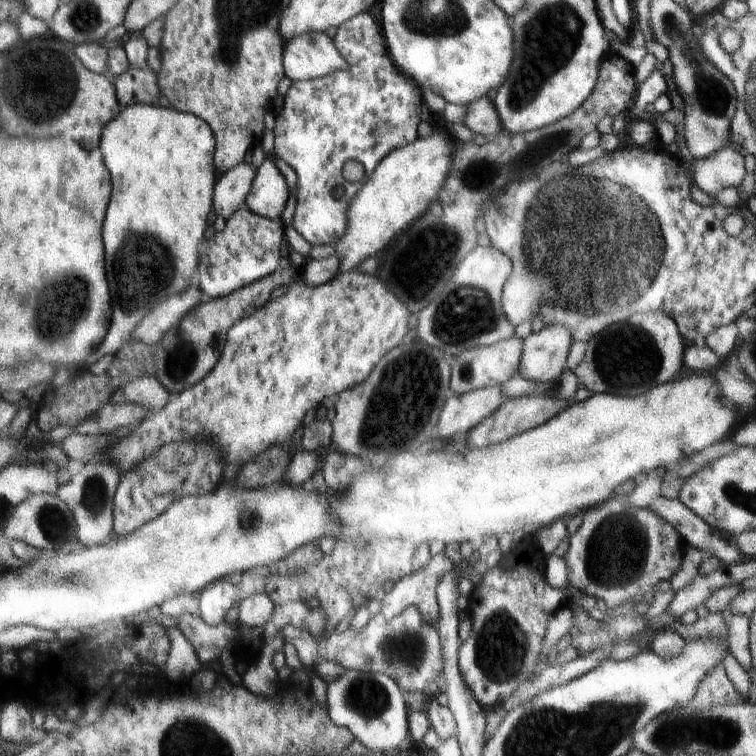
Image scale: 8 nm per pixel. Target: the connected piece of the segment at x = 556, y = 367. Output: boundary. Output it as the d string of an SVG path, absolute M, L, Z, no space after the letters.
M560 324L544 326L539 332L532 332L523 340L519 372L522 377L534 382L560 381L566 367L572 334L568 326Z

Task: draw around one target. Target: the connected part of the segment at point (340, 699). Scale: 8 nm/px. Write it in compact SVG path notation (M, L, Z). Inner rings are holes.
M346 669L342 676L328 684L326 706L330 720L333 720L338 726L347 728L370 752L400 749L410 741L408 708L406 708L404 696L397 682L385 674Z

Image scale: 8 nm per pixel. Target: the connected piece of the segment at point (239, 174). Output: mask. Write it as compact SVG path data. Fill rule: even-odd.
M245 161L224 173L214 185L213 211L230 218L246 202L254 178L256 167Z

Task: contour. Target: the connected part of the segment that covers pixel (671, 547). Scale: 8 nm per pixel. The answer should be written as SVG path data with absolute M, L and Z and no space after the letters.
M614 495L604 504L589 508L580 514L582 524L576 533L569 535L569 549L563 561L566 564L570 585L581 593L594 596L600 606L608 606L618 612L632 604L636 595L645 596L646 592L658 588L660 582L672 580L672 576L678 572L682 564L686 543L678 536L678 532L670 522L660 518L650 508L625 504L616 499Z

